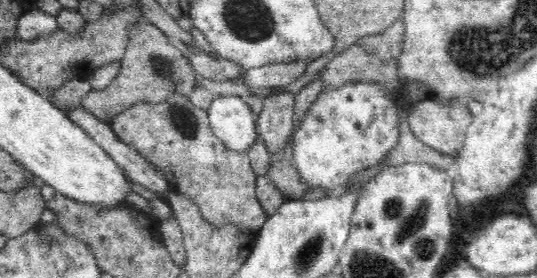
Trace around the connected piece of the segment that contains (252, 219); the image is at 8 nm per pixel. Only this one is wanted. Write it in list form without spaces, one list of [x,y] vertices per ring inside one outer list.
[[[172,94],[164,102],[156,102],[156,104],[136,102],[132,108],[124,110],[122,114],[116,114],[116,118],[112,118],[111,127],[120,142],[137,149],[140,155],[149,163],[156,165],[156,168],[168,177],[168,181],[175,189],[195,202],[202,218],[208,224],[224,226],[231,222],[240,226],[241,232],[252,237],[252,234],[257,234],[266,222],[265,210],[257,199],[257,176],[251,167],[248,153],[233,154],[228,150],[228,147],[216,138],[207,111],[194,106],[189,97]]]

